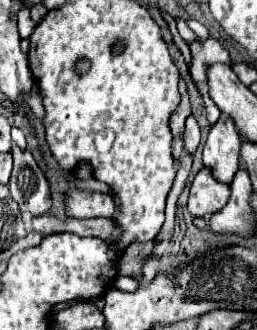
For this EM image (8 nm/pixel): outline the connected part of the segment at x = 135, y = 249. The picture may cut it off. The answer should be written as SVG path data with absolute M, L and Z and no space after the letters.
M150 240L150 242L132 242L124 252L122 256L118 258L118 264L116 264L116 278L120 276L130 276L134 280L140 280L142 278L142 268L146 264L146 260L152 256L150 252L156 248L156 240Z

